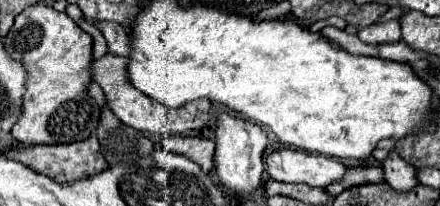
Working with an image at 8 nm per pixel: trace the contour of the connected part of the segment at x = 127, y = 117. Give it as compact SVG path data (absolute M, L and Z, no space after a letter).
M106 54L104 58L94 60L92 74L94 74L94 80L102 86L108 106L112 108L116 118L136 130L146 130L146 132L154 132L154 134L186 134L190 130L202 128L208 122L208 112L212 106L210 100L194 100L180 108L166 108L158 100L152 100L150 96L144 96L144 92L136 90L132 86L132 82L128 80L128 58L124 58L124 56Z

